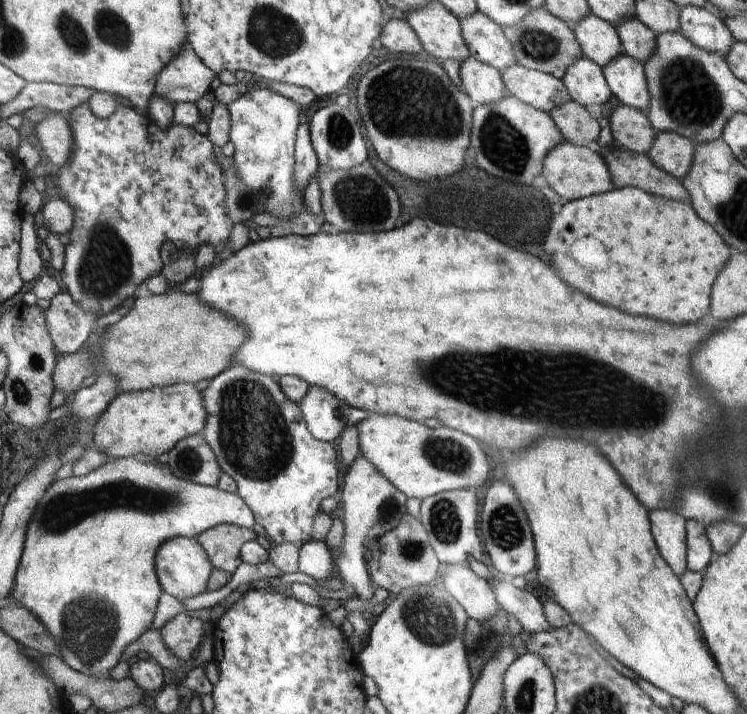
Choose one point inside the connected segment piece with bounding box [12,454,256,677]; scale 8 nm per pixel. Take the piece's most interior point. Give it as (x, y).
(88, 573)

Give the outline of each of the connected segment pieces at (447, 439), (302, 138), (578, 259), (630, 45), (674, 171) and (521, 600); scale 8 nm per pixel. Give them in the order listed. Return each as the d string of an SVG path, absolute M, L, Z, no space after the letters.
M370 413L357 426L360 455L371 462L399 492L408 499L419 499L421 502L430 496L443 491L459 489L476 489L488 478L488 462L480 444L464 432L446 427L428 428L420 421L412 421L400 416L388 416Z
M300 121L295 144L295 176L299 188L304 192L312 175L318 172L319 161L311 144L311 133L308 121Z
M637 187L615 188L615 190L600 195L566 202L560 208L560 212L553 216L552 228L550 228L550 234L546 238L544 252L550 257L551 268L559 274L566 284L572 286L572 288L580 288L580 293L584 292L586 297L598 301L599 304L612 304L611 308L632 312L632 316L648 316L648 318L664 320L664 322L672 322L672 324L694 324L704 314L708 314L710 286L712 286L712 282L714 282L714 278L720 273L720 270L725 268L726 260L730 256L728 246L722 242L722 238L716 234L716 230L710 224L706 224L704 220L700 220L696 214L688 206L688 202L672 201L654 193L646 193L643 189Z
M636 17L616 25L616 28L623 44L624 54L646 65L647 59L654 55L657 34L639 22Z
M662 132L656 136L653 148L646 155L666 173L684 180L694 163L695 148L694 142L687 137Z
M495 575L488 580L492 593L499 607L520 623L522 630L529 633L540 633L551 630L543 614L540 595L519 590L507 577Z

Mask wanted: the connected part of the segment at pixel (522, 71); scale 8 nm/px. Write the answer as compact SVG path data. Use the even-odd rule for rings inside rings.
M517 64L502 70L507 92L525 104L550 114L571 100L562 79Z

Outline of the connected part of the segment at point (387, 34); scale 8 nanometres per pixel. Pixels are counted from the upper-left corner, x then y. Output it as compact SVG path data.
M393 19L385 24L382 42L382 51L388 50L394 54L416 56L423 52L423 44L411 28L407 20Z

